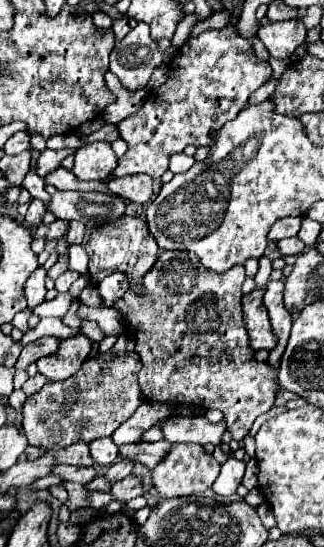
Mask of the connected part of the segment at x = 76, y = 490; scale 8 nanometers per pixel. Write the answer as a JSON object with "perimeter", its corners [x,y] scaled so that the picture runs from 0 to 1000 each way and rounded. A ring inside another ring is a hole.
{"perimeter":[[[201,879],[194,883],[213,912],[201,916],[201,923],[213,927],[213,934],[244,934],[244,931],[275,931],[281,927],[281,916],[275,916],[275,898],[256,890],[256,887],[238,887],[238,883],[213,883]]]}

